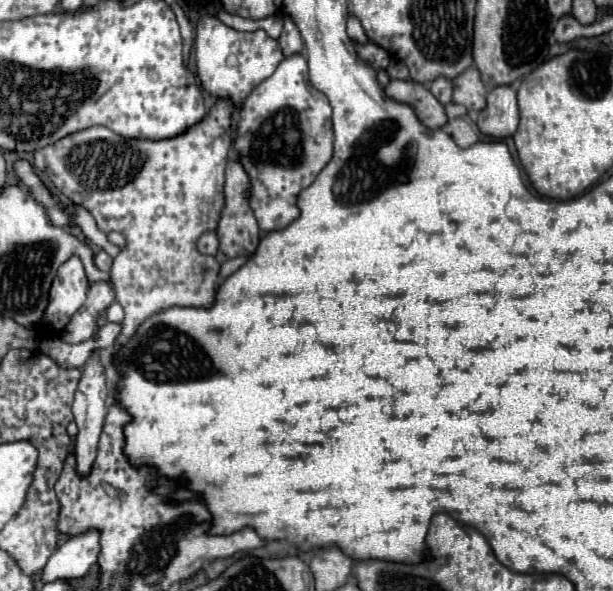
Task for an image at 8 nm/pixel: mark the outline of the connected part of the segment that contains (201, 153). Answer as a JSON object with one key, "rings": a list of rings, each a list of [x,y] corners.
{"rings":[[[219,98],[203,120],[165,140],[123,138],[105,126],[93,126],[35,152],[35,166],[41,172],[47,172],[53,186],[65,198],[87,208],[101,232],[109,234],[115,230],[121,232],[127,240],[127,246],[113,259],[110,270],[111,282],[115,286],[115,300],[125,310],[125,320],[115,348],[127,344],[143,320],[165,308],[211,306],[219,286],[219,262],[213,256],[199,254],[195,242],[203,232],[215,230],[223,208],[223,174],[227,154],[233,144],[231,116],[237,108],[239,106],[233,100]]]}

